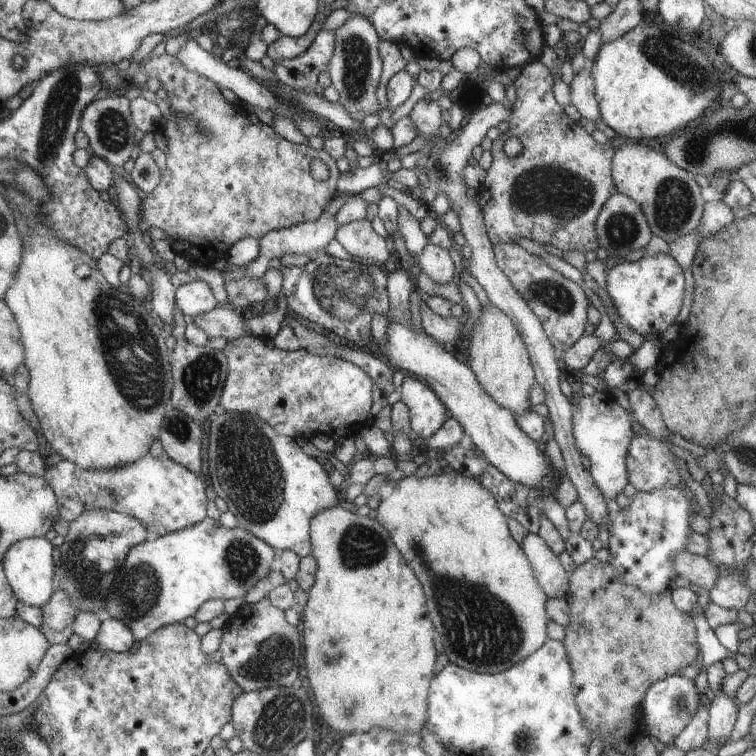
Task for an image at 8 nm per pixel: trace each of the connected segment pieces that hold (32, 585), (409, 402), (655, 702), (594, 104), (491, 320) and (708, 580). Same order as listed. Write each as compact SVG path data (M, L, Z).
M25 538L14 543L5 554L5 575L16 593L18 602L41 607L52 599L54 592L54 546L46 538Z
M405 374L399 388L402 390L401 401L410 412L414 440L426 440L436 434L450 416L441 398L428 384L410 374Z
M674 675L659 680L649 688L648 694L642 703L642 715L646 730L649 736L658 738L667 747L674 747L676 738L689 722L697 715L698 707L703 701L703 696L699 695L695 681L686 676Z
M587 66L578 74L573 76L570 86L571 104L576 106L581 116L587 117L598 123L600 118L600 109L598 100L594 94L594 78L592 70Z
M492 302L482 306L482 322L472 330L468 354L477 380L502 408L510 409L516 416L530 412L528 394L537 378L534 378L535 369L530 364L529 352L526 352L525 338L521 336L512 318Z
M678 552L674 556L674 572L676 576L690 580L702 588L712 588L720 578L720 568L716 568L708 558L691 552Z

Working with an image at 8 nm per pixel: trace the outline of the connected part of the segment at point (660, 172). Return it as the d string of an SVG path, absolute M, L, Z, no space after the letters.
M616 141L618 152L614 154L613 181L617 185L617 193L640 204L650 232L668 244L678 240L680 236L694 232L700 226L706 202L700 195L701 187L693 174L678 168L669 157L648 146L642 146L636 141Z

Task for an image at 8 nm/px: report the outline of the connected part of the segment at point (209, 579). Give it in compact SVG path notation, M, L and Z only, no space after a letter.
M206 517L194 526L157 536L130 548L121 572L118 572L114 580L113 588L110 588L105 616L124 622L140 642L165 626L184 623L186 618L196 615L198 608L208 600L226 601L246 596L250 588L268 576L268 572L272 570L274 554L276 550L253 533L246 532L239 526L229 529L219 521Z

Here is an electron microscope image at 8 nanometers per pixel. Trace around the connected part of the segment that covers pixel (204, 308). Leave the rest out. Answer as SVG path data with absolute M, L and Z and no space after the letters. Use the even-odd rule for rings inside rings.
M199 279L177 287L175 304L182 314L189 319L220 306L208 283Z

